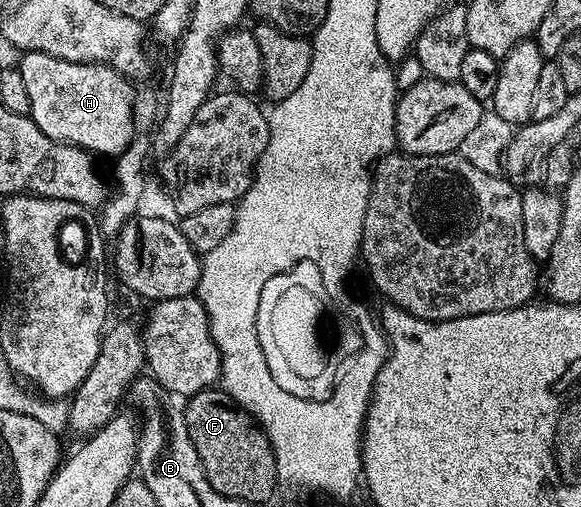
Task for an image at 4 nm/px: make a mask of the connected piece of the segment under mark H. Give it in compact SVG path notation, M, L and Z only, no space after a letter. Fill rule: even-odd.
M26 52L20 58L29 115L47 138L74 144L98 157L116 158L126 152L135 138L135 95L126 77L105 64L67 62L42 52Z

